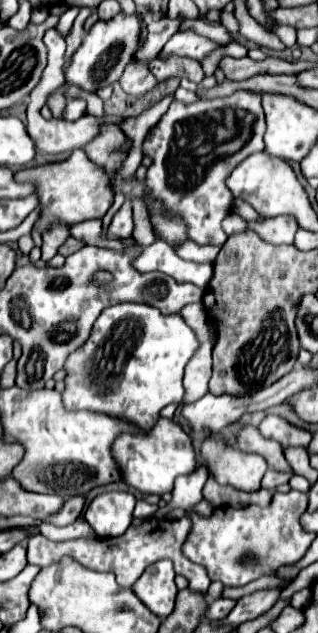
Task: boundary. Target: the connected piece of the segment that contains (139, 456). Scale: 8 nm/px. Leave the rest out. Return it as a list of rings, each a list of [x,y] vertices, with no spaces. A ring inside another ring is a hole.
[[[164,417],[146,433],[122,433],[112,443],[112,457],[116,457],[120,467],[120,481],[146,495],[170,493],[178,475],[188,475],[198,467],[192,439],[180,429],[180,425]]]

